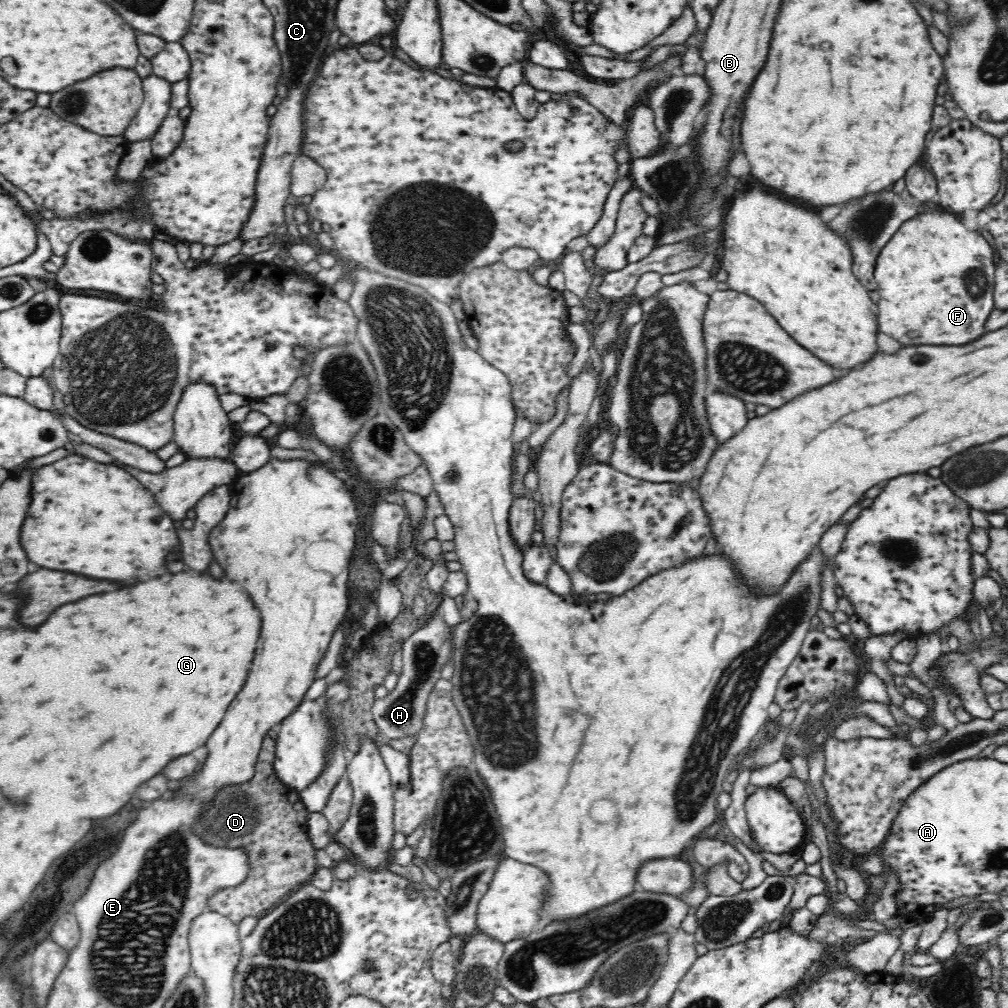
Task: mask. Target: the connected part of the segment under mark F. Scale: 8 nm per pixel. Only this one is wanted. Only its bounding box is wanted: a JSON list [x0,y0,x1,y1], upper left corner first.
[876,210,996,346]

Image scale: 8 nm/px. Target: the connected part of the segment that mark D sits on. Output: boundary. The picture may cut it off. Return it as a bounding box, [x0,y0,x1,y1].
[195,738,318,924]

